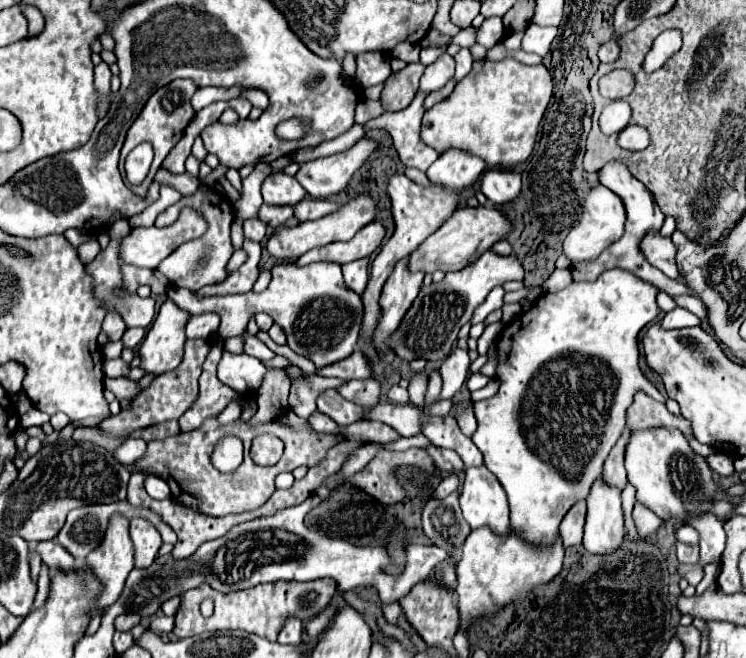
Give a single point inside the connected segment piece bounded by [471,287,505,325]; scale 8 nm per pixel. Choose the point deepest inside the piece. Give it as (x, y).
(494, 300)

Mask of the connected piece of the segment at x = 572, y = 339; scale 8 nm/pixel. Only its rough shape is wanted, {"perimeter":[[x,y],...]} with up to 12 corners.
{"perimeter":[[625,269],[501,331],[473,443],[551,547],[621,437],[657,287]]}

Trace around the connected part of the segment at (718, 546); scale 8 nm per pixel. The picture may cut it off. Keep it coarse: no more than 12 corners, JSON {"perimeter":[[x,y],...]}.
{"perimeter":[[713,513],[689,521],[699,533],[701,565],[721,557],[723,523]]}

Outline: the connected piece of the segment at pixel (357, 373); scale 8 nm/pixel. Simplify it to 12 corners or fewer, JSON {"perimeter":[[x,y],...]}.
{"perimeter":[[355,349],[349,359],[319,367],[321,377],[365,379],[369,367],[365,355]]}

